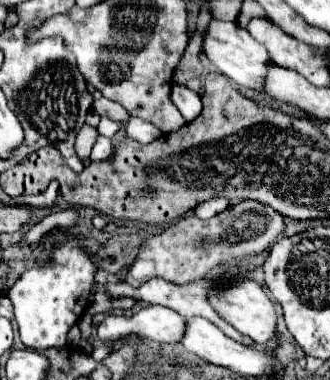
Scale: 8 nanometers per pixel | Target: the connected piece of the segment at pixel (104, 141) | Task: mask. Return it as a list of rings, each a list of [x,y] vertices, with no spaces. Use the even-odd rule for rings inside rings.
[[[99,135],[97,141],[95,141],[95,145],[93,145],[91,157],[93,157],[93,159],[107,159],[111,153],[113,153],[113,149],[111,149],[111,139]]]

